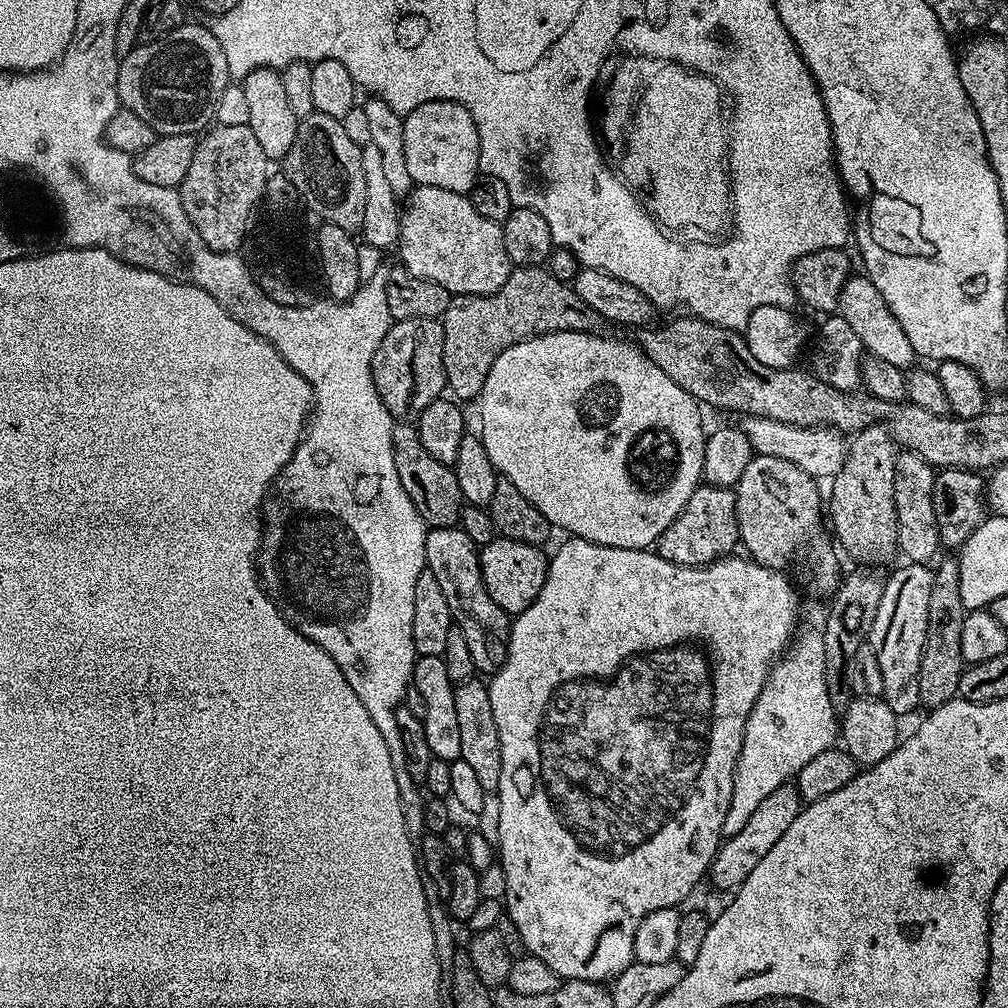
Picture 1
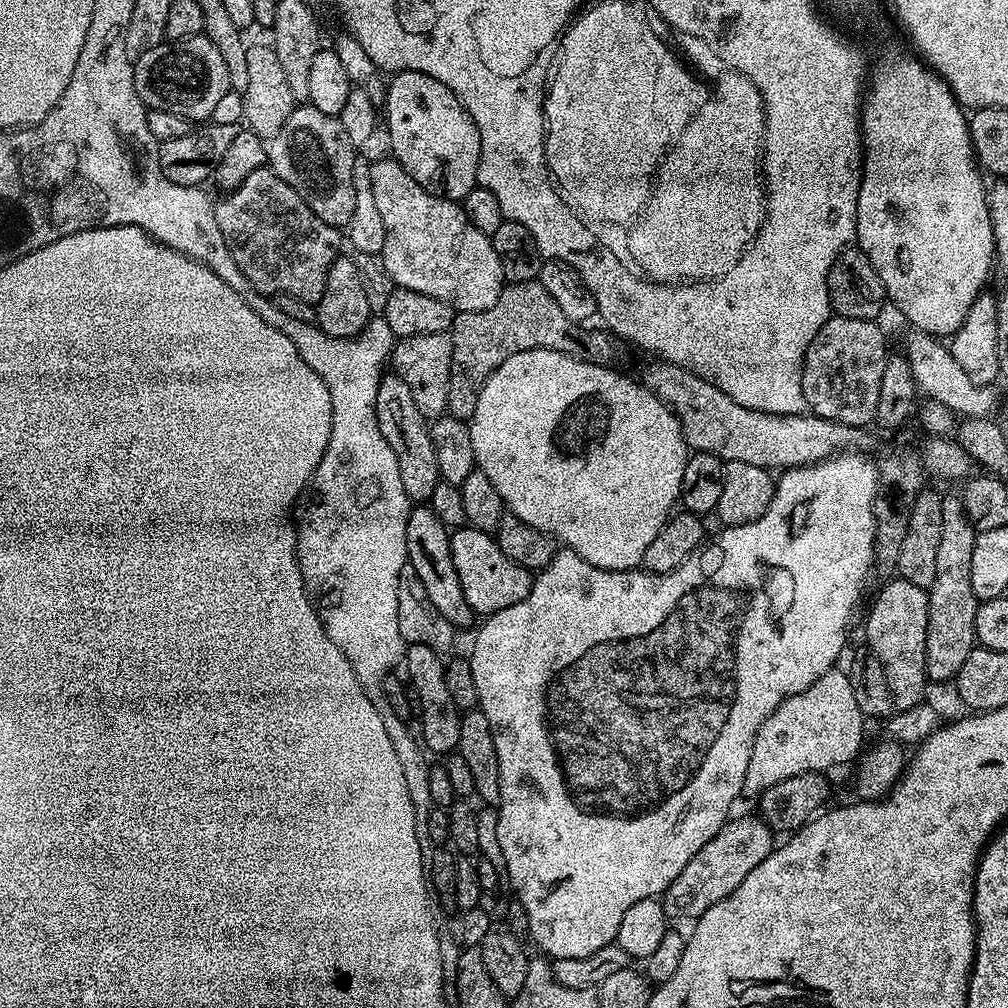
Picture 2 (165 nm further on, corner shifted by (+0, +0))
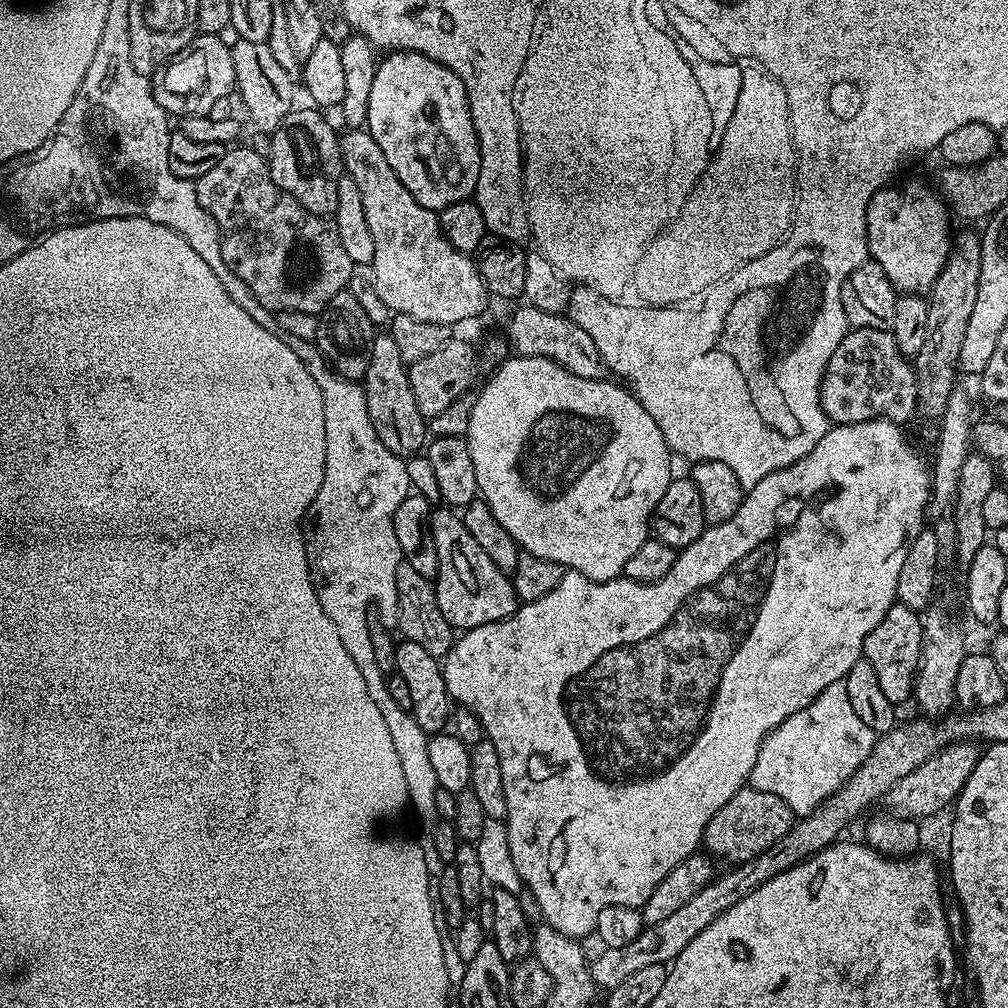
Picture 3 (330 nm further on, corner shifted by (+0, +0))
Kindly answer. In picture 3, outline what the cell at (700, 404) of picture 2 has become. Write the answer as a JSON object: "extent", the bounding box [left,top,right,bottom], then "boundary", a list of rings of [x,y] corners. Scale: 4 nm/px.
{"extent":[506,306,605,379],"boundary":[[[531,306],[523,307],[513,310],[506,331],[506,339],[515,355],[541,356],[570,370],[570,374],[578,374],[578,378],[605,379],[602,354],[598,354],[598,346],[594,346],[590,334],[586,334],[582,326],[575,324],[566,314],[550,314]]]}

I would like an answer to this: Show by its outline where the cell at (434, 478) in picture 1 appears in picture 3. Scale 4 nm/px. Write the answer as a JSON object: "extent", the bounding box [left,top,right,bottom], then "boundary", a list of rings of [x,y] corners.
{"extent":[362,334,429,458],"boundary":[[[391,334],[373,335],[370,366],[366,366],[362,383],[366,394],[366,410],[370,410],[370,423],[374,426],[382,446],[386,446],[386,450],[401,458],[417,455],[425,447],[426,437],[429,435],[428,425],[414,402],[408,365],[405,364]]]}

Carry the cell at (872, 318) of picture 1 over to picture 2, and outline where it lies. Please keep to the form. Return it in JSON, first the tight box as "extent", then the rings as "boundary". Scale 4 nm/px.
{"extent":[902,331,997,417],"boundary":[[[913,331],[911,335],[912,337],[905,342],[902,352],[908,357],[917,389],[927,399],[942,402],[942,406],[946,406],[950,411],[956,413],[957,417],[991,417],[992,411],[996,408],[995,391],[997,389],[991,384],[973,382],[962,370],[962,366],[958,366],[958,362],[954,362],[949,345],[943,339],[930,336],[926,332]]]}

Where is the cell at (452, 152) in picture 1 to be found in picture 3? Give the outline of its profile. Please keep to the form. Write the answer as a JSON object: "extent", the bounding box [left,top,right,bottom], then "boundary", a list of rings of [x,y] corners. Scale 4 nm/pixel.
{"extent":[366,53,479,210],"boundary":[[[387,53],[377,63],[374,82],[370,86],[366,130],[374,142],[382,146],[382,154],[386,154],[386,162],[390,162],[394,174],[398,174],[402,186],[406,186],[422,206],[439,210],[473,195],[479,174],[479,138],[475,134],[466,86],[462,86],[462,78],[458,78],[454,70],[442,66],[434,58],[426,58],[426,54]]]}

